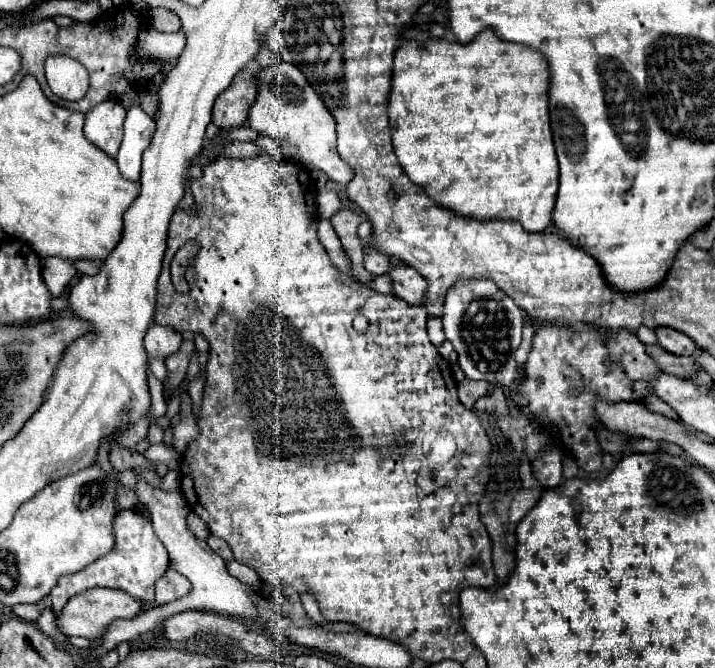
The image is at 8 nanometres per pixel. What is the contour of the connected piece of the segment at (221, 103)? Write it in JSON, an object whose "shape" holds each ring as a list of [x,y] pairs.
{"shape":[[[239,71],[233,83],[217,97],[213,107],[213,123],[219,129],[239,127],[247,121],[249,107],[257,97],[257,77],[251,71]]]}

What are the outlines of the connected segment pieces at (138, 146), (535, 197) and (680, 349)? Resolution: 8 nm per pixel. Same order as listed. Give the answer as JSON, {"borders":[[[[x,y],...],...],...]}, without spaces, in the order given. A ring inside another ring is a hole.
{"borders":[[[[131,107],[125,119],[125,135],[117,153],[117,165],[125,179],[139,181],[141,155],[149,147],[155,133],[155,121],[141,111],[141,107]]],[[[485,29],[473,43],[451,43],[447,39],[429,39],[427,43],[419,43],[413,39],[403,39],[401,47],[395,53],[395,67],[393,67],[393,89],[389,97],[389,125],[393,135],[393,147],[395,155],[409,175],[409,179],[425,189],[433,201],[437,201],[441,207],[453,209],[465,217],[473,217],[479,221],[489,219],[513,219],[519,221],[525,231],[529,233],[541,233],[551,223],[551,211],[555,207],[557,187],[559,187],[559,167],[557,167],[557,155],[551,135],[551,119],[549,119],[549,69],[547,59],[527,45],[507,43],[493,35],[491,29]]],[[[657,327],[655,333],[657,333],[657,339],[659,339],[659,345],[661,345],[665,351],[673,353],[673,355],[693,355],[695,349],[697,349],[697,345],[695,345],[693,339],[685,337],[683,333],[679,333],[679,331],[675,331],[675,329]]]]}

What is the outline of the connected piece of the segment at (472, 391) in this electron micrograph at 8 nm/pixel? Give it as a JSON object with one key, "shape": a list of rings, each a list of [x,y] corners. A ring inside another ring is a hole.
{"shape":[[[463,379],[463,381],[457,385],[459,401],[465,405],[465,408],[472,410],[475,399],[483,397],[487,389],[489,389],[489,383],[485,383],[485,381],[471,381],[471,379]]]}

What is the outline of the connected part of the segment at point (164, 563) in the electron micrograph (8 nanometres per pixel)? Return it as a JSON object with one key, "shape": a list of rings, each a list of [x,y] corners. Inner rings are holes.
{"shape":[[[125,509],[117,515],[115,519],[115,549],[107,553],[105,557],[97,559],[89,567],[85,567],[81,573],[73,573],[57,581],[57,585],[51,589],[49,597],[53,603],[53,611],[61,611],[63,605],[73,597],[79,595],[91,587],[113,587],[113,589],[123,589],[125,593],[137,597],[139,601],[151,603],[155,595],[155,581],[165,575],[169,569],[169,555],[165,551],[165,545],[157,539],[153,533],[151,519],[139,511]]]}

